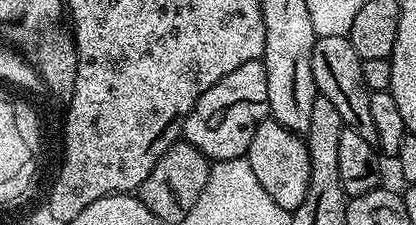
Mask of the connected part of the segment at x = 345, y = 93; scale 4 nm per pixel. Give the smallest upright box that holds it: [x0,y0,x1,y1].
[312,36,377,145]

